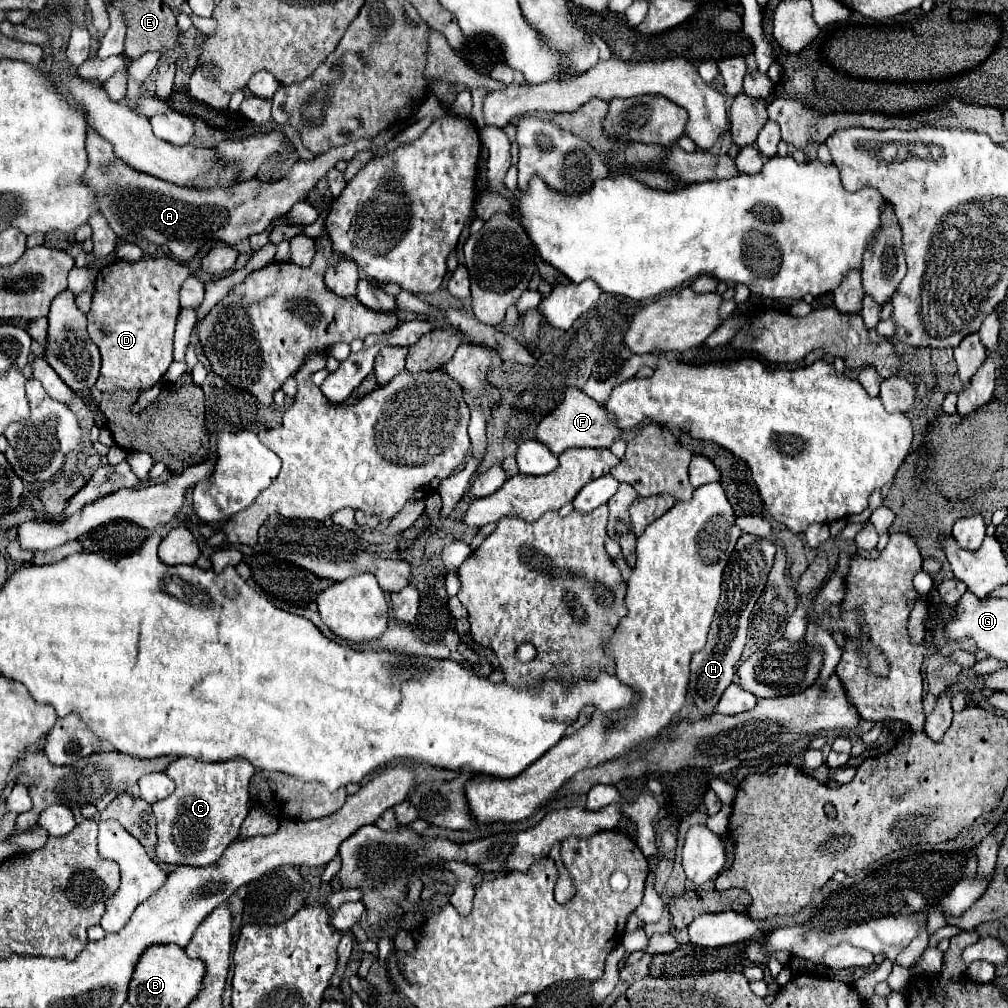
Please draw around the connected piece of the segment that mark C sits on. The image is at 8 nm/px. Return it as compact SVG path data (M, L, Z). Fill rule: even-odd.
M180 757L166 767L166 775L174 779L176 789L170 797L152 805L158 827L158 861L194 867L216 863L226 847L238 837L240 825L248 815L248 781L254 775L254 767L244 759L194 763L190 757Z

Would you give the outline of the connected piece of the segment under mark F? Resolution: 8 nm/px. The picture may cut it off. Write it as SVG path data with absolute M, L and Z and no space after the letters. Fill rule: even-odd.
M570 387L562 405L538 423L534 439L544 443L554 455L560 455L570 447L610 447L612 441L620 435L622 431L614 427L612 419L606 415L606 411L602 411L602 407L594 399L584 395L580 389Z

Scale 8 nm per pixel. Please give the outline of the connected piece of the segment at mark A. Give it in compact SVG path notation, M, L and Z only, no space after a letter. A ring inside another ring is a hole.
M88 129L88 141L86 151L90 159L90 167L86 171L84 183L94 187L100 197L100 209L102 215L108 219L110 227L116 231L118 237L126 237L130 233L142 233L150 243L156 245L168 245L170 253L178 261L192 261L196 253L210 241L222 241L232 245L238 245L240 241L246 241L252 235L264 233L272 221L278 217L284 217L296 201L306 195L324 175L330 171L338 161L350 161L356 151L368 149L372 141L362 139L348 145L340 145L330 149L324 155L318 155L312 161L296 161L290 165L288 175L278 179L276 183L250 179L244 183L234 183L230 191L222 187L212 189L186 189L172 183L166 183L162 179L156 179L152 175L144 175L116 159L112 145L104 141L100 135L96 135L92 129ZM108 167L108 173L102 173L102 169Z

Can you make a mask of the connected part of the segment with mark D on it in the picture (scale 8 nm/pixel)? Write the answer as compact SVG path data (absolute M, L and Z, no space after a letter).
M144 257L138 263L116 261L98 271L92 307L88 313L88 335L100 349L102 367L96 381L100 391L146 391L160 383L172 363L174 331L180 313L180 287L190 269L174 259Z

